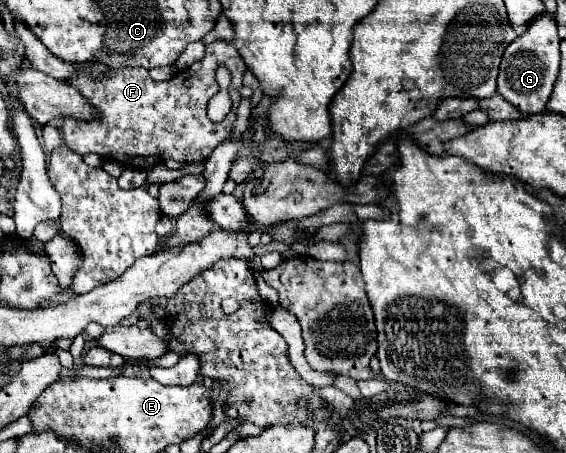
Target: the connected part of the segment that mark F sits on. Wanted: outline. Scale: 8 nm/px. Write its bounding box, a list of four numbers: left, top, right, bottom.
[65,41,245,169]

